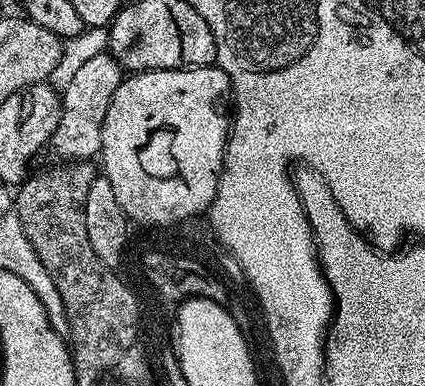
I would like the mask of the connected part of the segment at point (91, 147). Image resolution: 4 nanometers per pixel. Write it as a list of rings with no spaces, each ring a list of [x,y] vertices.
[[[105,52],[91,57],[75,73],[73,80],[62,90],[60,123],[50,143],[64,160],[92,160],[100,153],[102,128],[110,100],[122,81],[122,67],[111,53]]]

